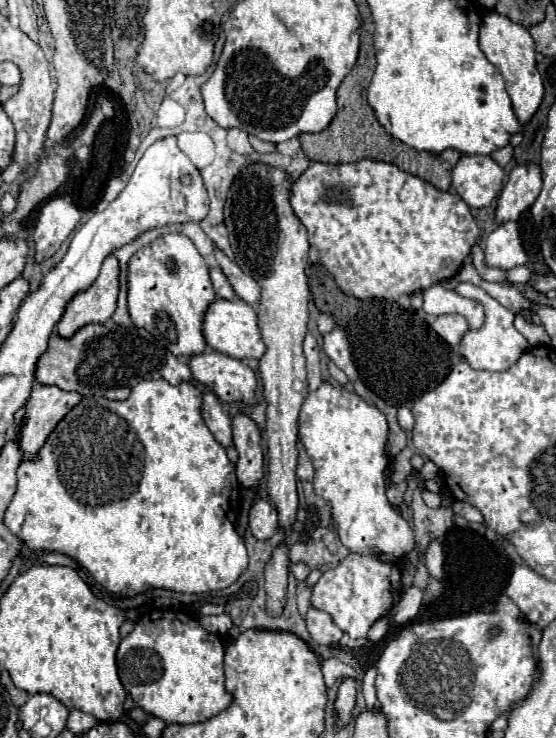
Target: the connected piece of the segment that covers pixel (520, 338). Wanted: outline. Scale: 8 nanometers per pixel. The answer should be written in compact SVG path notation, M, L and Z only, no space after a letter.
M458 283L455 291L462 295L478 301L480 305L488 305L488 313L486 313L486 323L476 329L476 331L468 331L462 341L460 341L460 355L466 357L466 361L474 367L474 369L488 369L488 371L506 371L510 369L522 353L526 353L530 349L530 343L526 341L526 337L522 333L516 331L514 327L514 313L504 309L496 299L492 299L482 287L476 287L472 283Z

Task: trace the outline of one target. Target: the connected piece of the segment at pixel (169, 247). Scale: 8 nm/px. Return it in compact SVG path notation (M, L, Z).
M166 233L138 249L128 261L126 281L128 311L138 327L152 333L176 357L190 357L206 351L200 321L204 317L204 309L208 309L216 295L208 277L208 267L186 235Z

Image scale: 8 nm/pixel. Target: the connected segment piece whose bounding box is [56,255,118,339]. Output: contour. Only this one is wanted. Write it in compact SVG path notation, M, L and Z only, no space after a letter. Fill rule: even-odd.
M114 255L104 259L98 279L90 289L78 293L60 319L56 333L64 339L70 339L80 327L90 323L104 323L112 317L116 309L116 293L118 293L118 261Z

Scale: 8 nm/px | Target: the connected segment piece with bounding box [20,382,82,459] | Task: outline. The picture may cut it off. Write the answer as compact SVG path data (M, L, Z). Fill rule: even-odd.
M33 383L32 395L26 403L26 425L20 435L20 447L24 449L26 459L36 457L48 433L80 401L82 395L76 391L62 391L54 385Z

